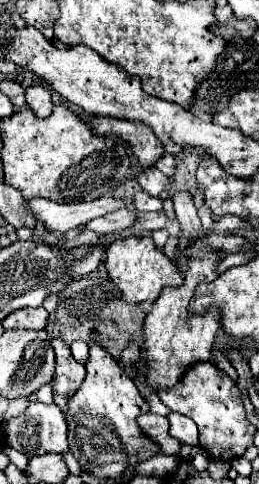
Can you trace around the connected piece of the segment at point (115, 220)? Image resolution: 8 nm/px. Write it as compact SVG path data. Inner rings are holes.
M118 209L114 213L108 213L108 215L100 217L100 219L90 221L84 229L96 231L100 235L106 235L106 233L122 231L122 229L126 229L130 225L134 225L134 211L130 211L130 209Z

